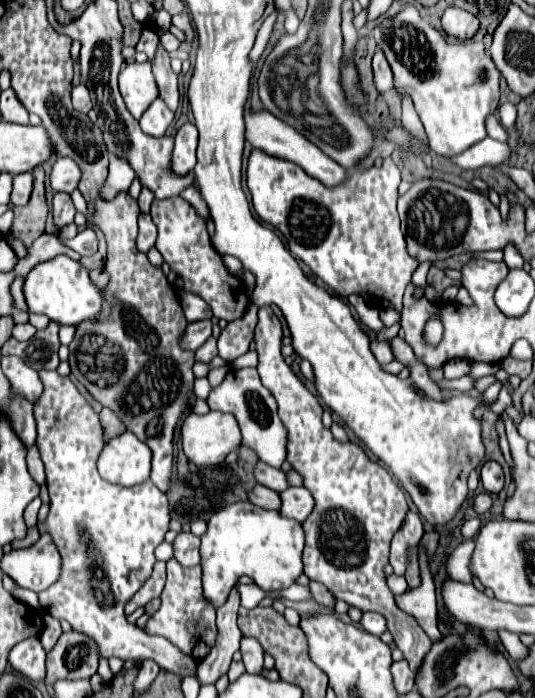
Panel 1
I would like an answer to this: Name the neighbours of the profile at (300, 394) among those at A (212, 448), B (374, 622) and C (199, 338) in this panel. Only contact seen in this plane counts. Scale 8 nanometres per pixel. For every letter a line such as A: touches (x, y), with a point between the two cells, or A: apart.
A: apart
B: touches (374, 611)
C: apart

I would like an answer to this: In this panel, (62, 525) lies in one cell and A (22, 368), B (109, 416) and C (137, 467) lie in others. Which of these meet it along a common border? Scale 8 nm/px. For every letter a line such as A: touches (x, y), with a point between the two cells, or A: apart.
A: touches (42, 386)
B: touches (102, 427)
C: touches (106, 479)

